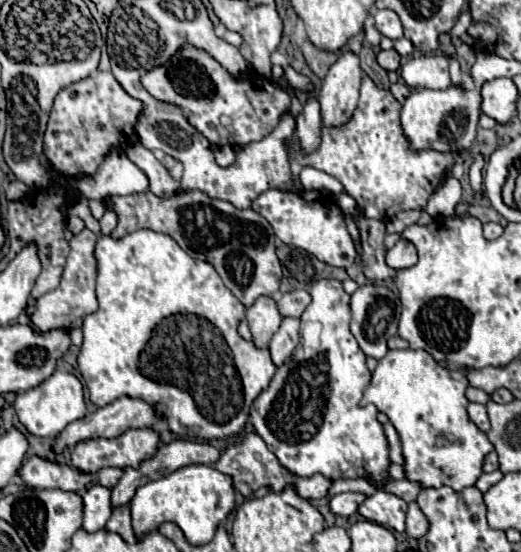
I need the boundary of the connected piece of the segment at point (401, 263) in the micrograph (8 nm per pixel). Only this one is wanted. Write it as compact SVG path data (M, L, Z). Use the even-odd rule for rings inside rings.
M400 239L386 255L386 263L394 269L406 269L406 267L412 267L414 263L418 261L418 255L416 255L416 247L406 241L406 239Z

